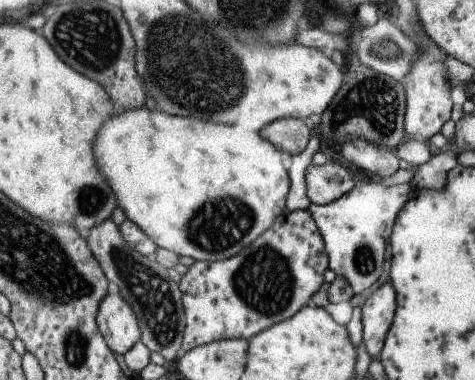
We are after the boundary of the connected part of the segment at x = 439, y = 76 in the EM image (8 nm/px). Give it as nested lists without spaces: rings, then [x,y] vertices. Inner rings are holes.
[[[415,16],[409,19],[409,24],[413,28],[413,34],[418,41],[412,54],[410,67],[401,80],[406,98],[404,130],[409,138],[427,142],[433,134],[439,132],[441,126],[450,118],[453,105],[451,104],[449,93],[452,90],[452,86],[446,73],[445,52],[423,32],[423,28],[421,28],[421,24],[419,24]]]

